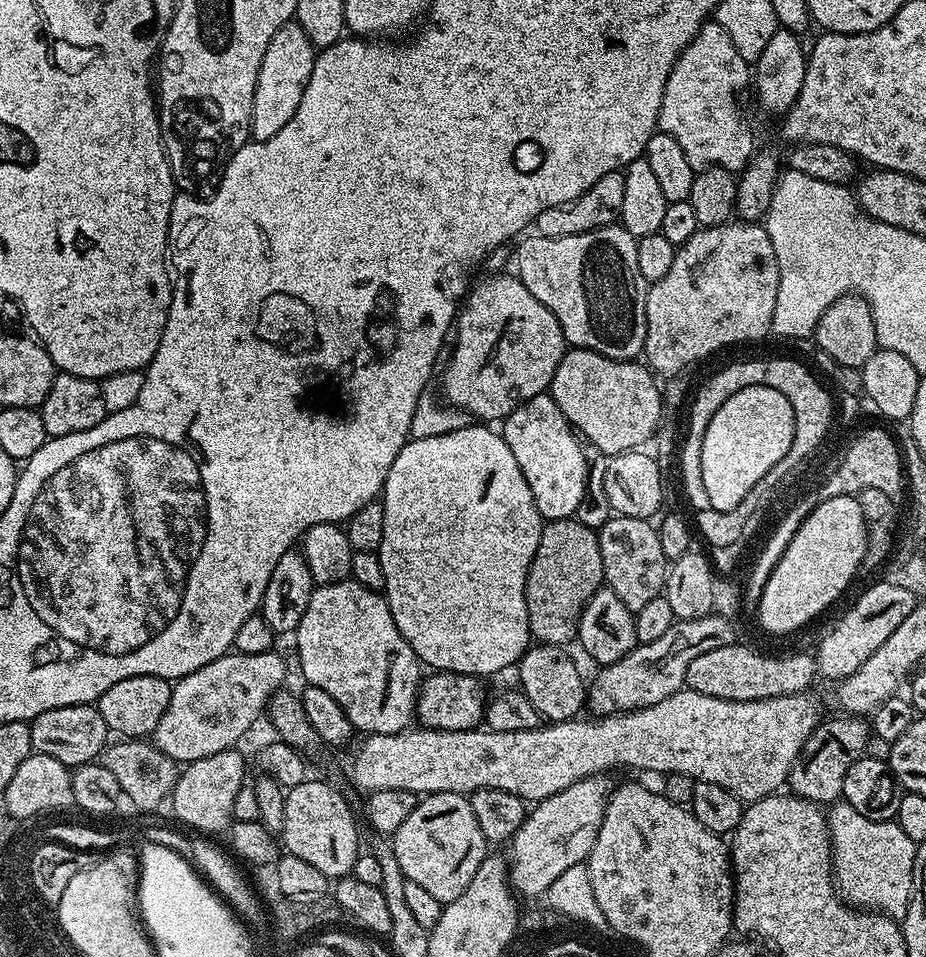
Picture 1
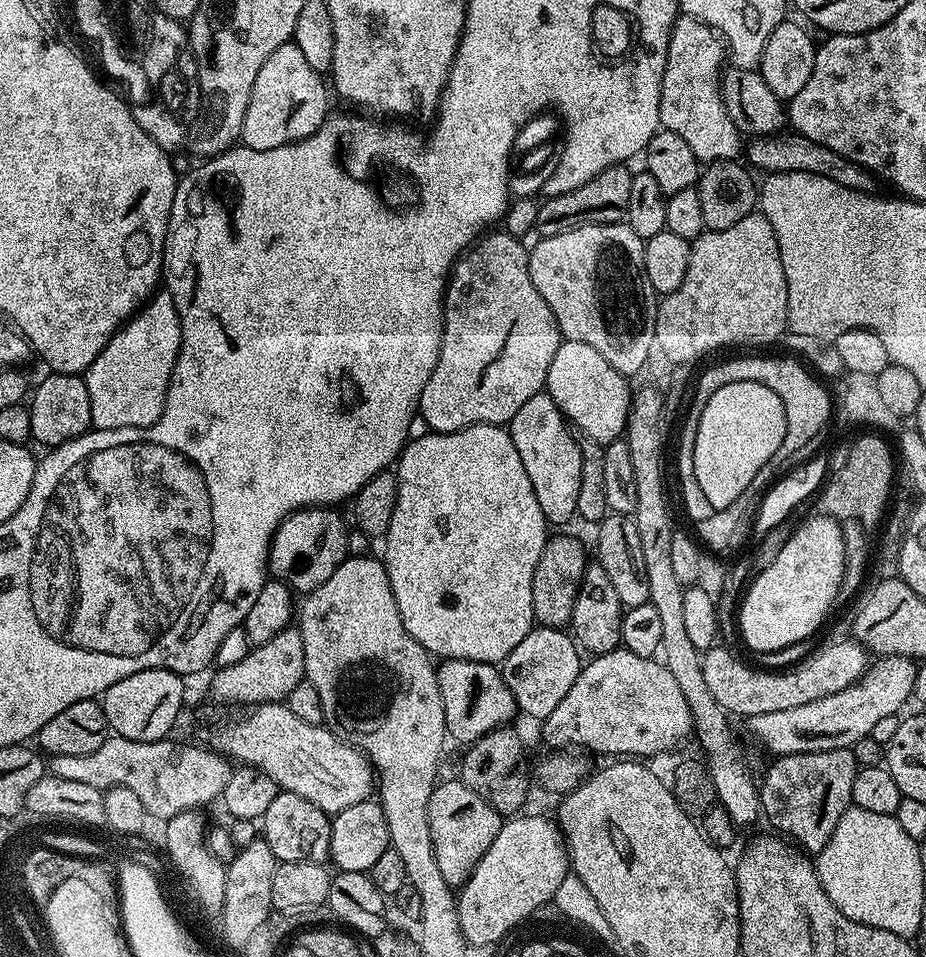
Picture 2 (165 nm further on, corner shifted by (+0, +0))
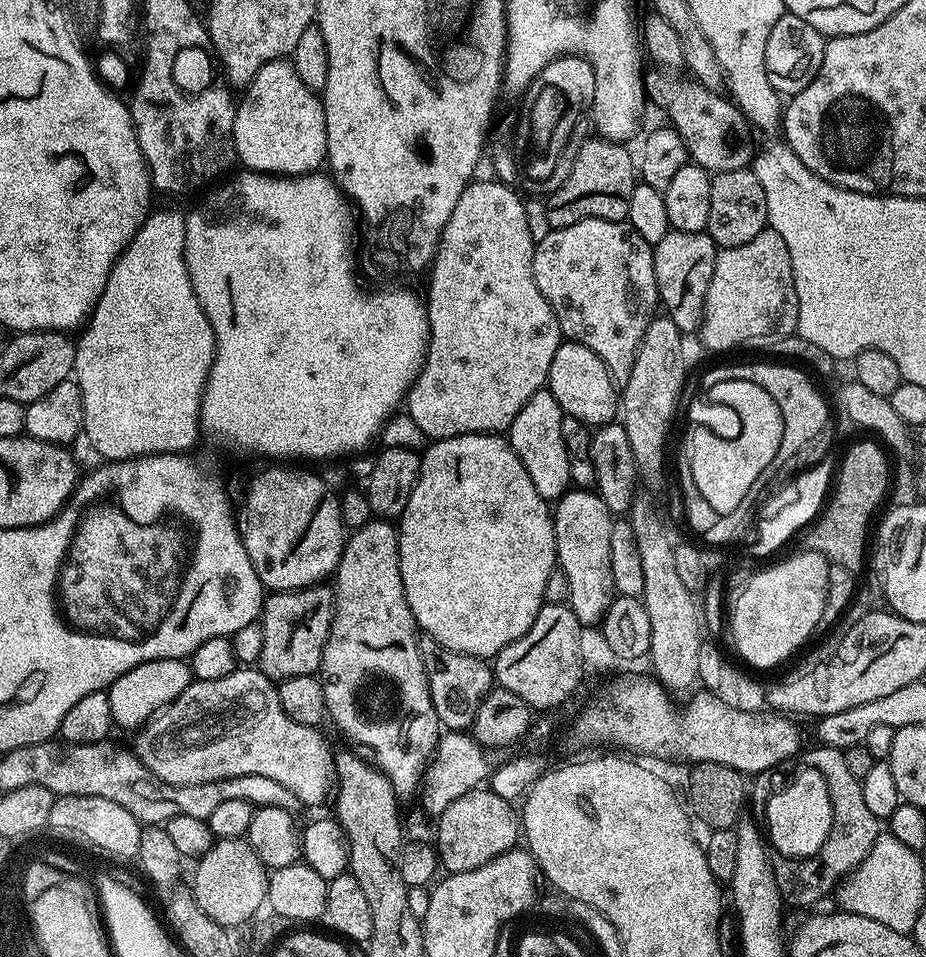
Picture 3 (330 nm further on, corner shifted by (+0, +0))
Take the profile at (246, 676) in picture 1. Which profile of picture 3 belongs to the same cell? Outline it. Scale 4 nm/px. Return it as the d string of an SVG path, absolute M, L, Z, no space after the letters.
M328 586L299 588L296 592L272 592L265 599L262 613L262 654L258 668L269 680L279 682L286 678L315 676L319 673L334 607L333 589L324 587Z

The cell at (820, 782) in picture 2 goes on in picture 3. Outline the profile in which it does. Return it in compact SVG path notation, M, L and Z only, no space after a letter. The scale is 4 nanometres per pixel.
M816 746L814 750L801 751L799 756L808 760L812 768L824 768L824 776L828 776L828 792L832 792L832 836L829 837L828 844L824 844L824 852L820 852L816 860L804 860L804 864L796 864L796 860L772 861L778 890L789 905L818 903L828 891L832 892L837 887L841 878L857 868L882 833L882 821L870 814L870 809L862 798L860 781L854 778L854 774L850 774L841 749Z

